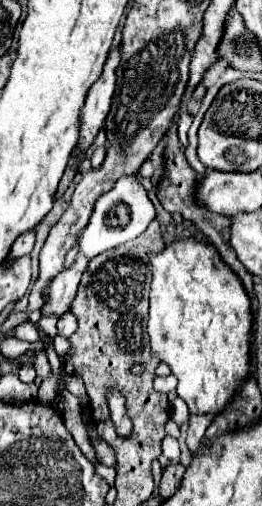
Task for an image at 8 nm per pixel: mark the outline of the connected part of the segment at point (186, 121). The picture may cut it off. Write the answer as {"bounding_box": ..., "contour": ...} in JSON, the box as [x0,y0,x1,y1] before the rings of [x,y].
{"bounding_box":[178,112,192,148],"contour":[[[182,112],[180,114],[180,120],[178,120],[178,136],[180,136],[180,142],[182,142],[182,148],[186,148],[188,144],[188,138],[186,138],[186,132],[192,124],[192,116],[188,112]]]}

